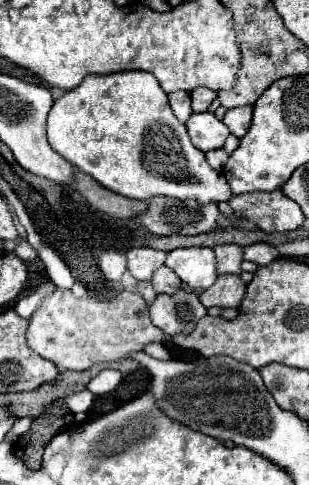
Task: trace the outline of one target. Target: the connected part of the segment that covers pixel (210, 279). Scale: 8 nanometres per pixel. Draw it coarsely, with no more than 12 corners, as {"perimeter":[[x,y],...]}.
{"perimeter":[[212,248],[168,252],[166,266],[186,288],[204,292],[218,278]]}

